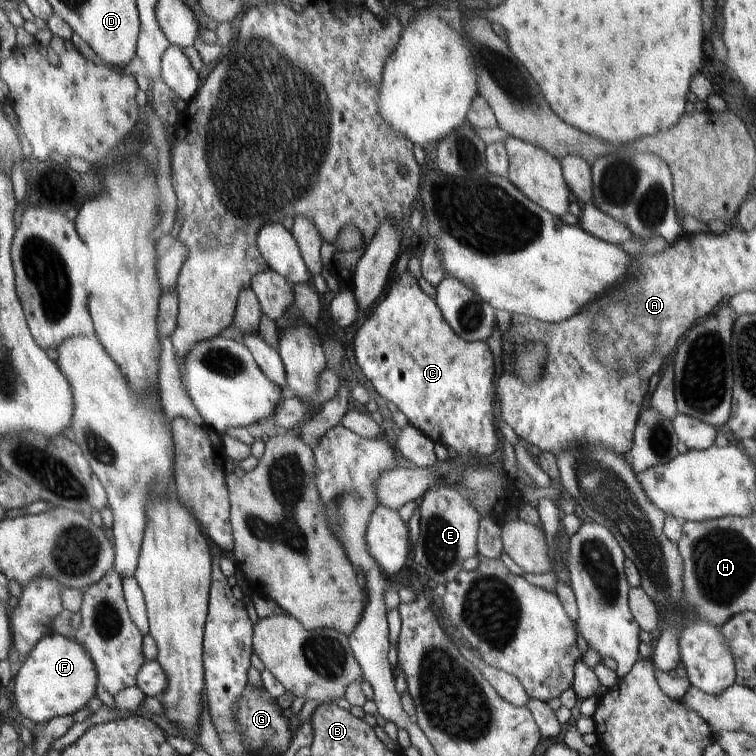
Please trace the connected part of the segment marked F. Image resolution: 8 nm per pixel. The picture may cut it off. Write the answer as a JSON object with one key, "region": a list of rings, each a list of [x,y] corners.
{"region":[[[53,633],[42,638],[24,660],[14,680],[14,704],[24,718],[48,723],[54,716],[84,710],[96,696],[98,674],[86,650],[71,636]]]}

